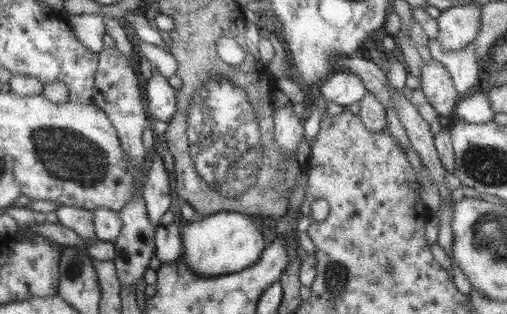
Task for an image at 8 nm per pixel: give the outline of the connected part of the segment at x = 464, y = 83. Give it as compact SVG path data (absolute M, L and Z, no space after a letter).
M428 39L432 59L439 61L448 69L456 94L461 98L474 94L482 75L474 43L467 44L460 50L446 50L436 39Z

